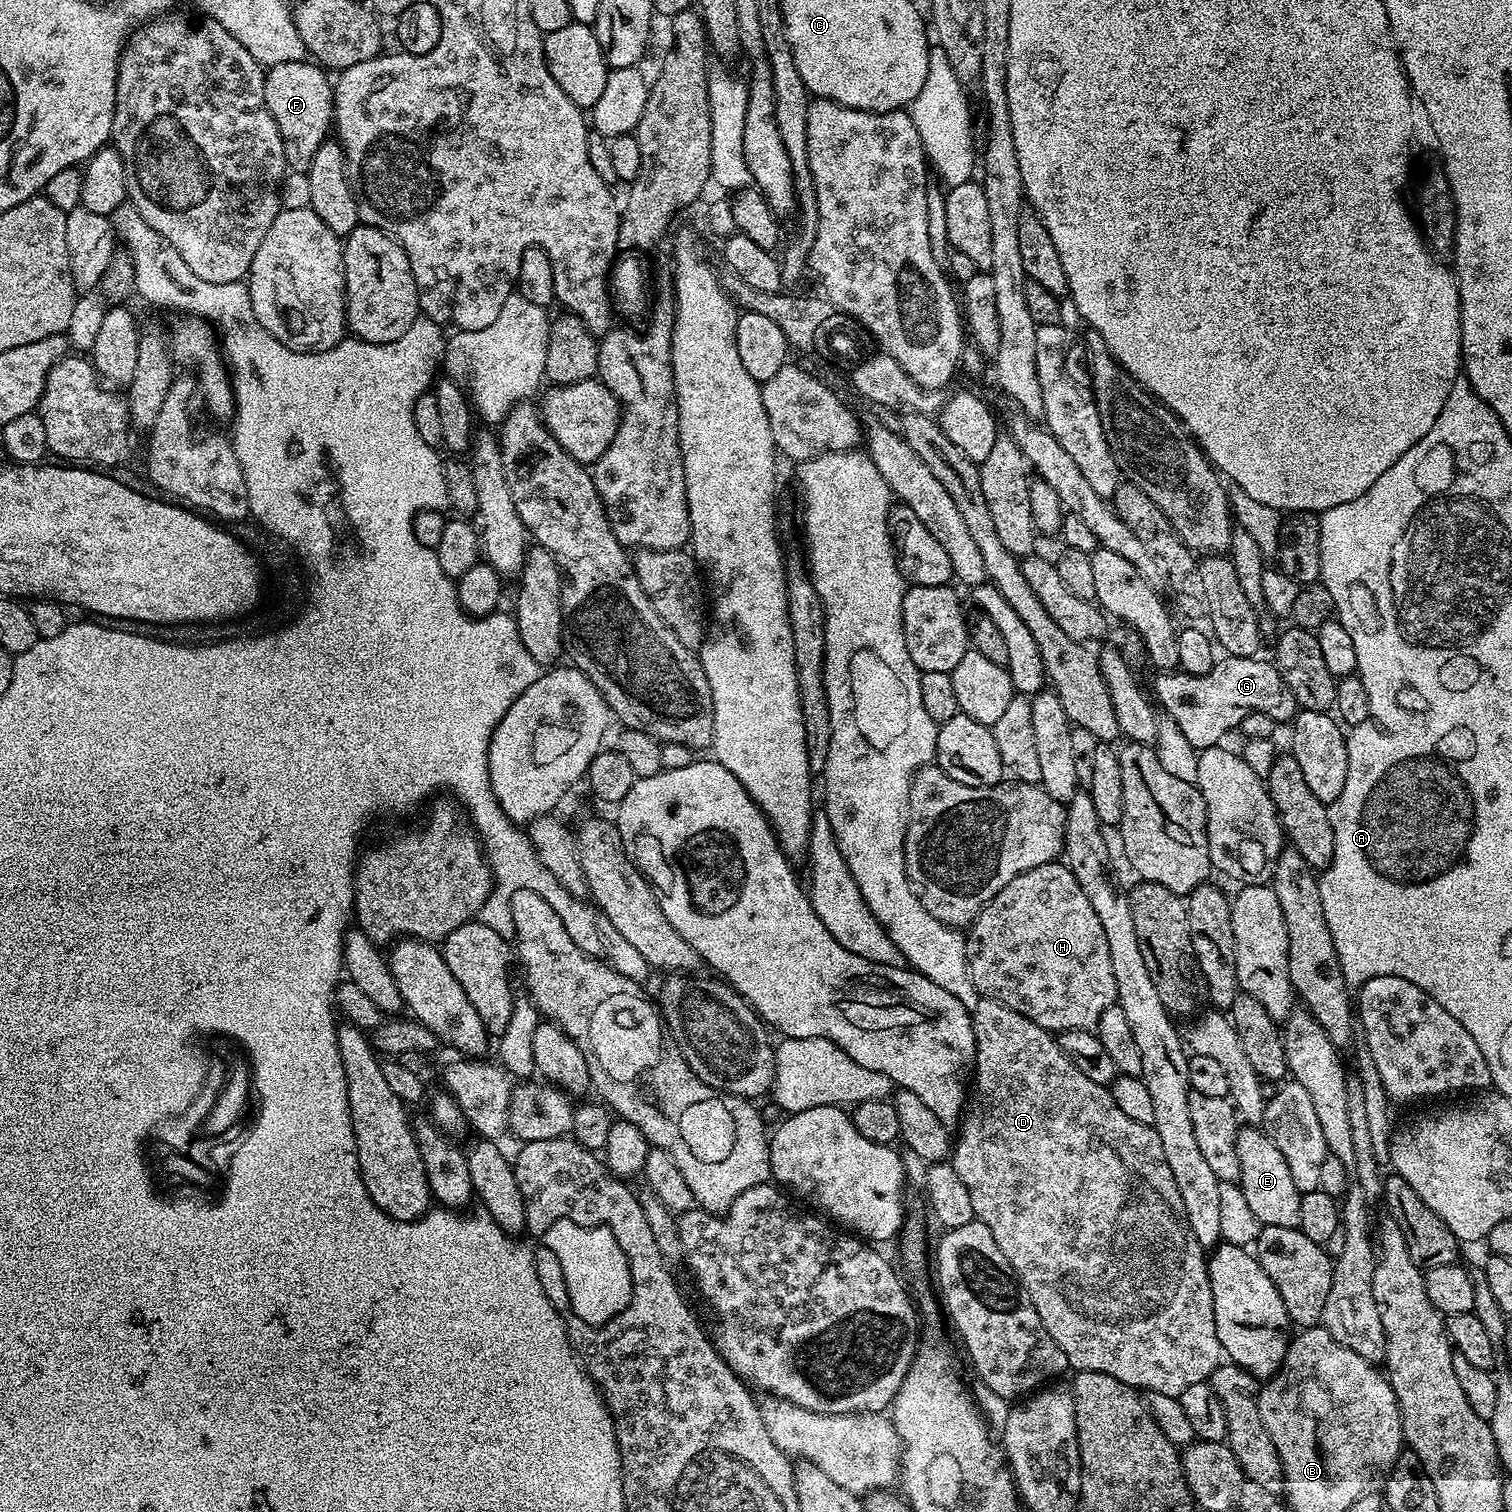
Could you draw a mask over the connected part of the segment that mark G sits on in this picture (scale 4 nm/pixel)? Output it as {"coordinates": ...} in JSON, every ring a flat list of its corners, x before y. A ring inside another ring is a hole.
{"coordinates":[[1225,655,1217,659,1214,667,1206,674,1186,674,1160,672,1152,688,1156,691,1154,700,1163,710,1167,719,1173,720,1186,734,1190,746,1198,750,1215,748,1228,731,1239,729,1242,718,1246,714,1270,714,1277,725,1284,726,1295,721,1298,705,1294,694,1290,694,1290,686,1278,674,1275,663,1260,660,1256,656]]}

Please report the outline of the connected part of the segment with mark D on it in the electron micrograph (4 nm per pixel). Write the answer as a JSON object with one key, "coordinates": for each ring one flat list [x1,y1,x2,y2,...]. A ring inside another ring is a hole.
{"coordinates":[[982,998,978,1006,971,1009,974,1038,976,1039,976,1066,974,1087,966,1104,966,1111,958,1125,959,1138,950,1153,950,1162,958,1170,958,1178,970,1193,976,1219,982,1221,994,1234,998,1250,1006,1254,1006,1262,1015,1270,1021,1286,1030,1294,1042,1326,1058,1342,1062,1354,1066,1354,1069,1369,1076,1372,1110,1374,1118,1382,1137,1390,1170,1394,1180,1397,1189,1386,1205,1383,1212,1371,1220,1367,1224,1347,1218,1342,1218,1330,1214,1326,1214,1298,1210,1290,1208,1261,1205,1249,1192,1238,1186,1222,1186,1206,1182,1206,1182,1194,1178,1194,1178,1182,1166,1166,1166,1154,1162,1154,1162,1142,1151,1124,1134,1122,1114,1102,1111,1091,1098,1082,1090,1082,1060,1048,1060,1041,1042,1026,1030,1022,1022,1014,1007,1008,1002,1002]]}

